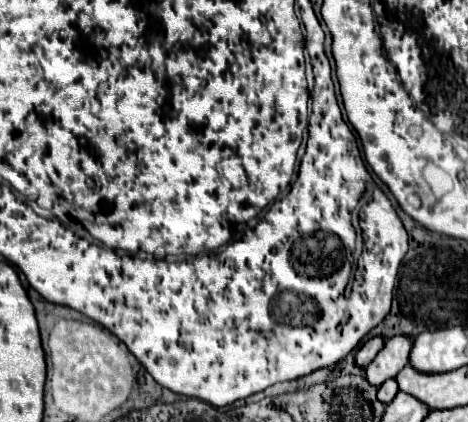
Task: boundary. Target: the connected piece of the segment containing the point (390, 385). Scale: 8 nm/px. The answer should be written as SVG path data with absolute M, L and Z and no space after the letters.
M394 378L392 380L386 380L380 386L380 390L378 390L378 400L382 400L382 402L388 404L396 396L396 392L398 392L398 382L394 382Z

